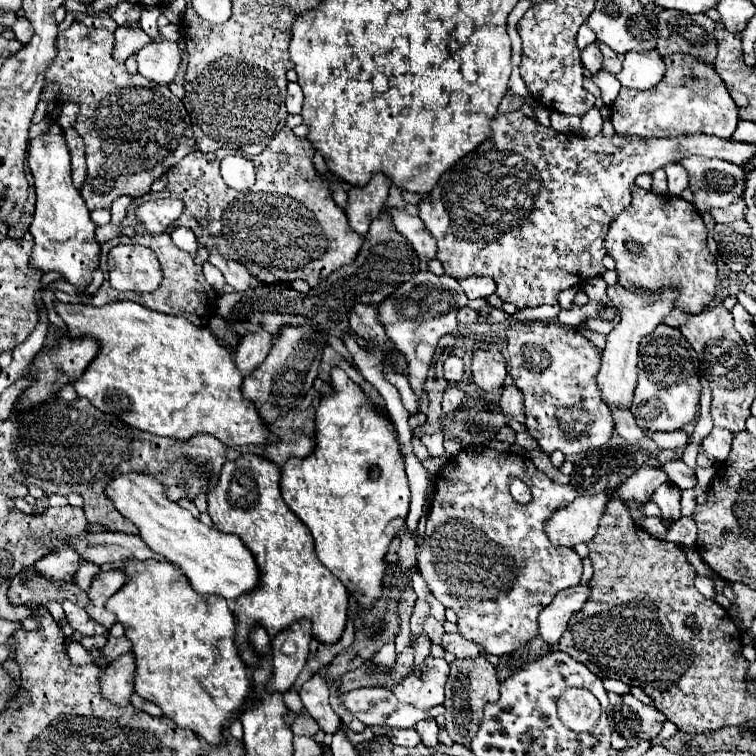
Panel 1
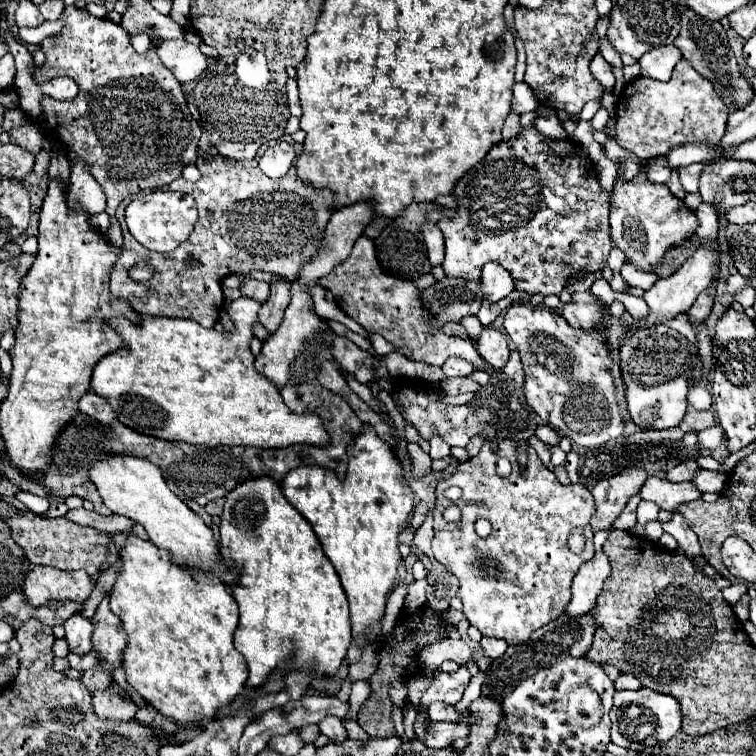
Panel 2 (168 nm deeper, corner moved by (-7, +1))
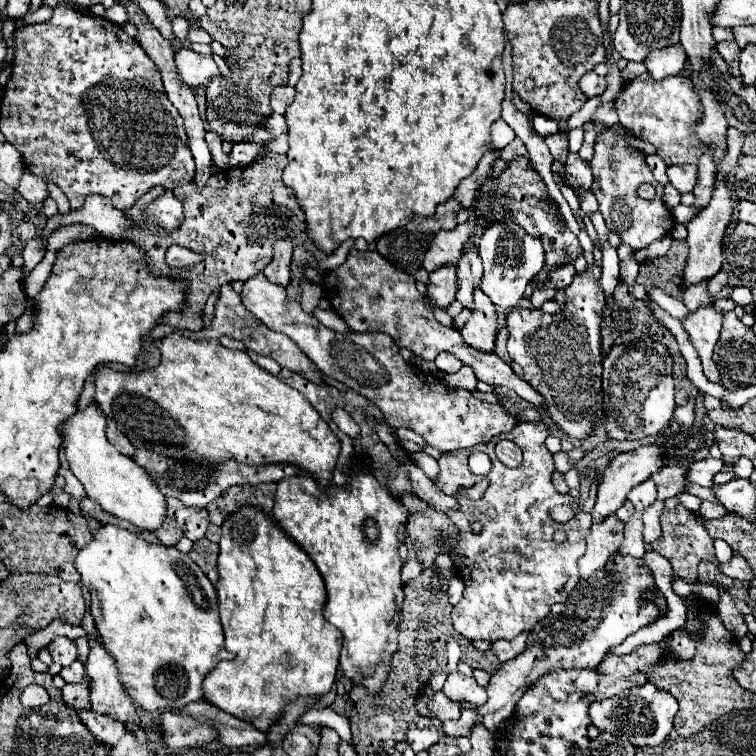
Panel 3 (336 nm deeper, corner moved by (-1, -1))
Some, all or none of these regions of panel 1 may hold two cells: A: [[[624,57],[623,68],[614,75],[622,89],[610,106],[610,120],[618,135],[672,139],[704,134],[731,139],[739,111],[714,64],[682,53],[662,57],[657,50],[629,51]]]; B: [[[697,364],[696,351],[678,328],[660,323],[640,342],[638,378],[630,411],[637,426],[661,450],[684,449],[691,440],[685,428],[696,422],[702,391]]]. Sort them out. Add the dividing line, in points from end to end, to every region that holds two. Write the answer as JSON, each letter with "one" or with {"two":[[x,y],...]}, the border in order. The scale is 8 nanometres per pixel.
{"A":{"two":[[663,57],[664,73],[654,86],[645,90],[622,88]]},"B":{"two":[[644,430],[646,428],[661,431],[671,431],[677,428],[684,430]]}}

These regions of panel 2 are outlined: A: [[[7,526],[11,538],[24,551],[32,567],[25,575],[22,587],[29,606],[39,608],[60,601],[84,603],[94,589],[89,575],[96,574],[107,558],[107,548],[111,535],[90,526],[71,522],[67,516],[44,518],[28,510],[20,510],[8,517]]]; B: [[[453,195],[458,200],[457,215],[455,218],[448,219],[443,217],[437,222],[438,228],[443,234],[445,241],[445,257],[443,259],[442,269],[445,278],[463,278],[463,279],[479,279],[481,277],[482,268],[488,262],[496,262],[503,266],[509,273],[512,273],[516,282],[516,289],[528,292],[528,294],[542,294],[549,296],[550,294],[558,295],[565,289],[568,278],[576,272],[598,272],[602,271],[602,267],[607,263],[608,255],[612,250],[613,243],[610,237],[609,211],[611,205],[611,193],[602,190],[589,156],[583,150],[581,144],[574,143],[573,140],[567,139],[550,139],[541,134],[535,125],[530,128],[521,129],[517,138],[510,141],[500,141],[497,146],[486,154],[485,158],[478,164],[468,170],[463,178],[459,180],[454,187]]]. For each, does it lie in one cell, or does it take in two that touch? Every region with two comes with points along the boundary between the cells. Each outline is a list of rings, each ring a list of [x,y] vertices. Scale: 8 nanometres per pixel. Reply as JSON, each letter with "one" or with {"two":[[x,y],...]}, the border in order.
{"A":{"two":[[32,566],[34,564],[47,565],[64,570],[83,570],[89,574]]},"B":"one"}

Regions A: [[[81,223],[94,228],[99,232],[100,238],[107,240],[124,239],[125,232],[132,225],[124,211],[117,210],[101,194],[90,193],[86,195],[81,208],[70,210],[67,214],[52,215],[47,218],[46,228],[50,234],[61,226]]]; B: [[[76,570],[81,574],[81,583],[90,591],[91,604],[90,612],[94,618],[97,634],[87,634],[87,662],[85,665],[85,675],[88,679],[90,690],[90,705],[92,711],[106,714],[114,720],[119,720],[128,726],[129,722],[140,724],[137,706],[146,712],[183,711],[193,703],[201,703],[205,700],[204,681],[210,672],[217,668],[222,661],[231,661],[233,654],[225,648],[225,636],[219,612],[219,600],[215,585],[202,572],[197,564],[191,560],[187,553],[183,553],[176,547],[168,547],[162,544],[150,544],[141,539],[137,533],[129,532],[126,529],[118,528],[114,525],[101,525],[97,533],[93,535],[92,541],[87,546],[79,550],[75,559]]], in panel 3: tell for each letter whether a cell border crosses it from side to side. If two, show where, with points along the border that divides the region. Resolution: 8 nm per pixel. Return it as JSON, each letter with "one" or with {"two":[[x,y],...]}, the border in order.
{"A":"one","B":{"two":[[98,633],[105,649],[115,659],[123,688],[129,698],[137,705]]}}

